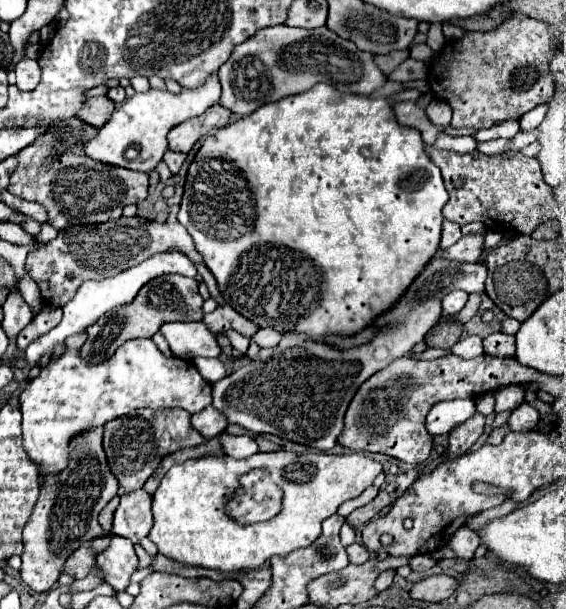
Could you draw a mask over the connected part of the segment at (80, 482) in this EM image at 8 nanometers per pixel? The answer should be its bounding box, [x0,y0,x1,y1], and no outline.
[19,427,117,593]

